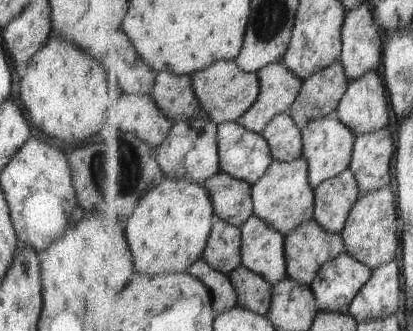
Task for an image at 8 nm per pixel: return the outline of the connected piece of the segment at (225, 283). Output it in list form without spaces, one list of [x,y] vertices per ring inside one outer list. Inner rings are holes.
[[[203,257],[197,260],[188,272],[208,287],[217,315],[228,312],[239,305],[238,293],[229,276],[213,269]]]

